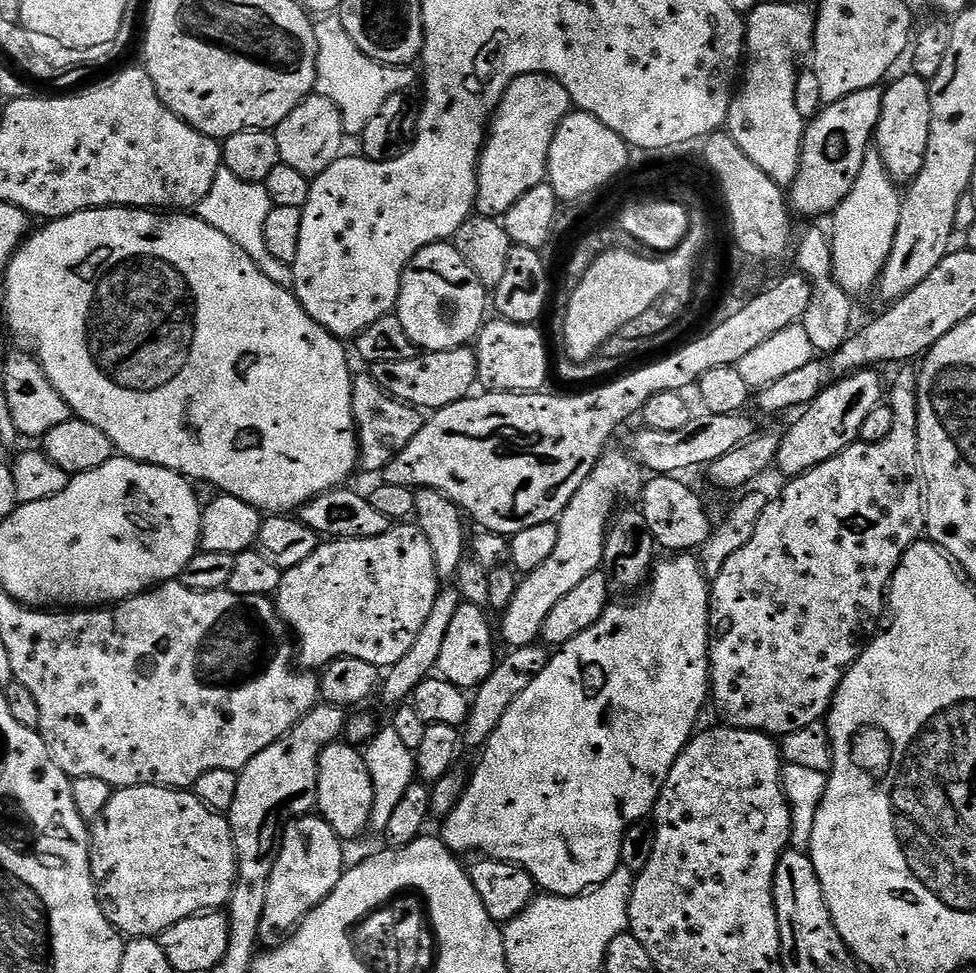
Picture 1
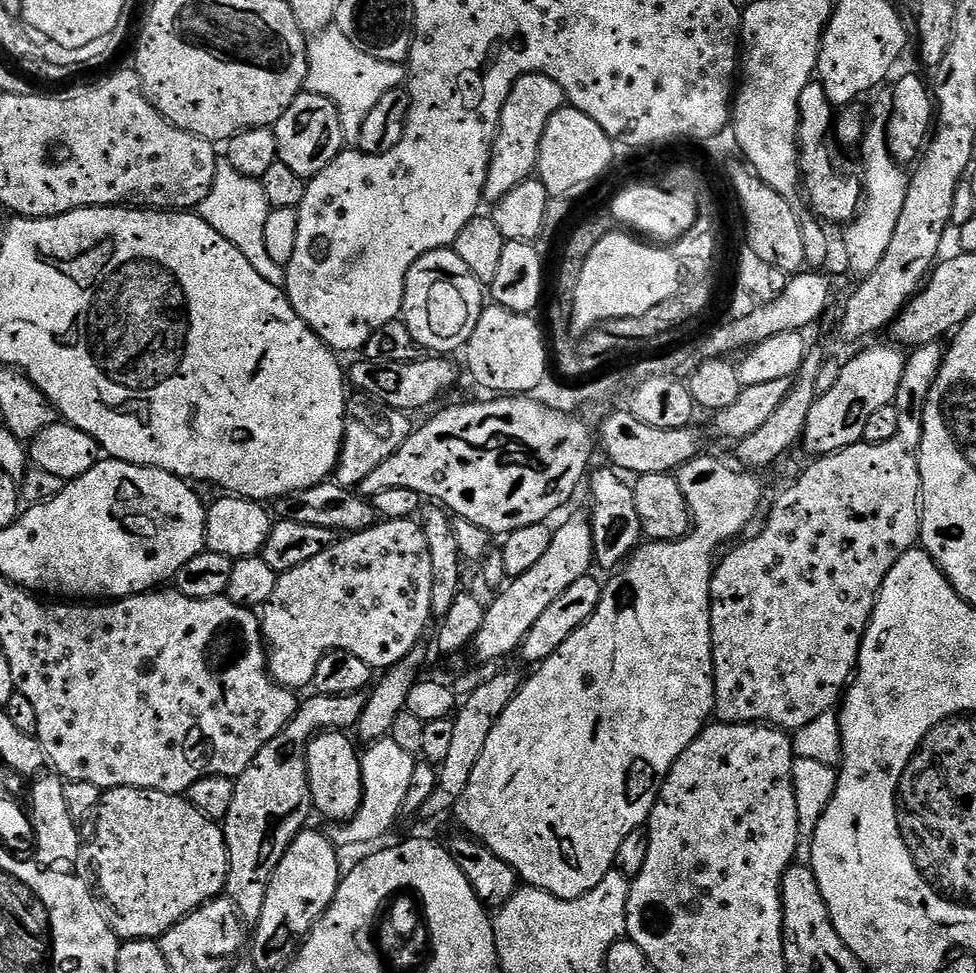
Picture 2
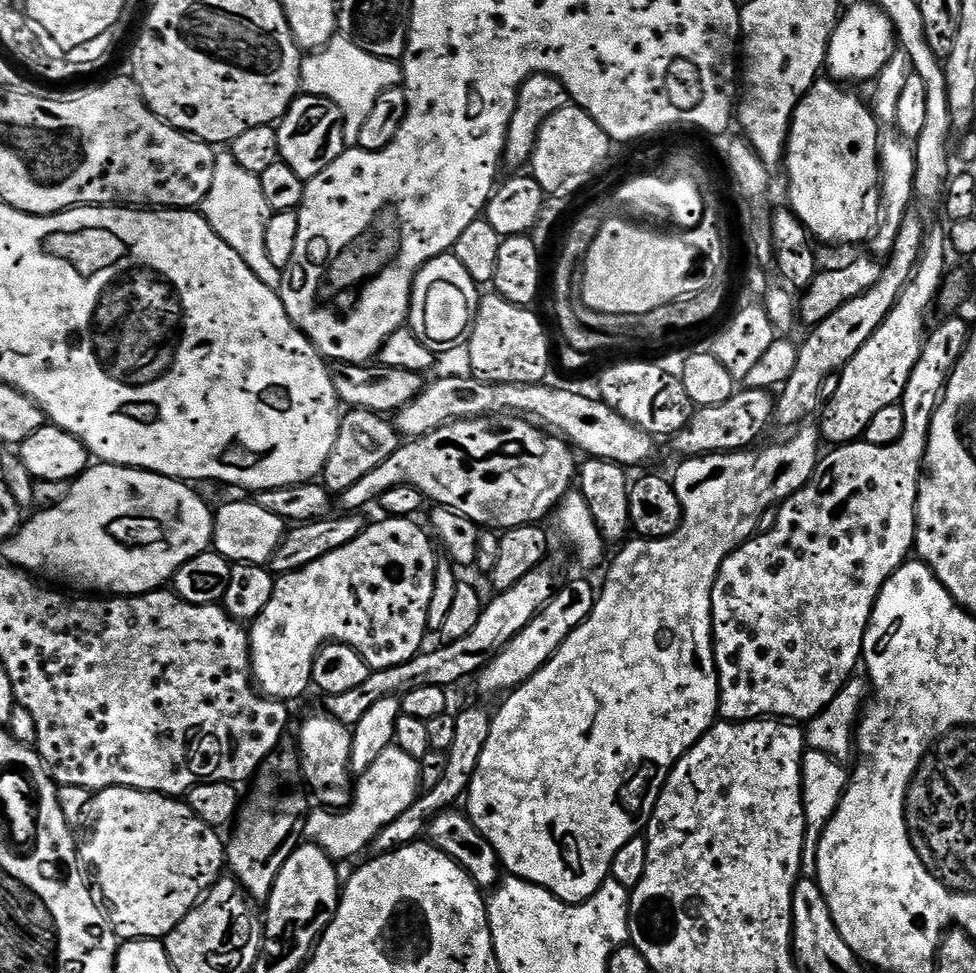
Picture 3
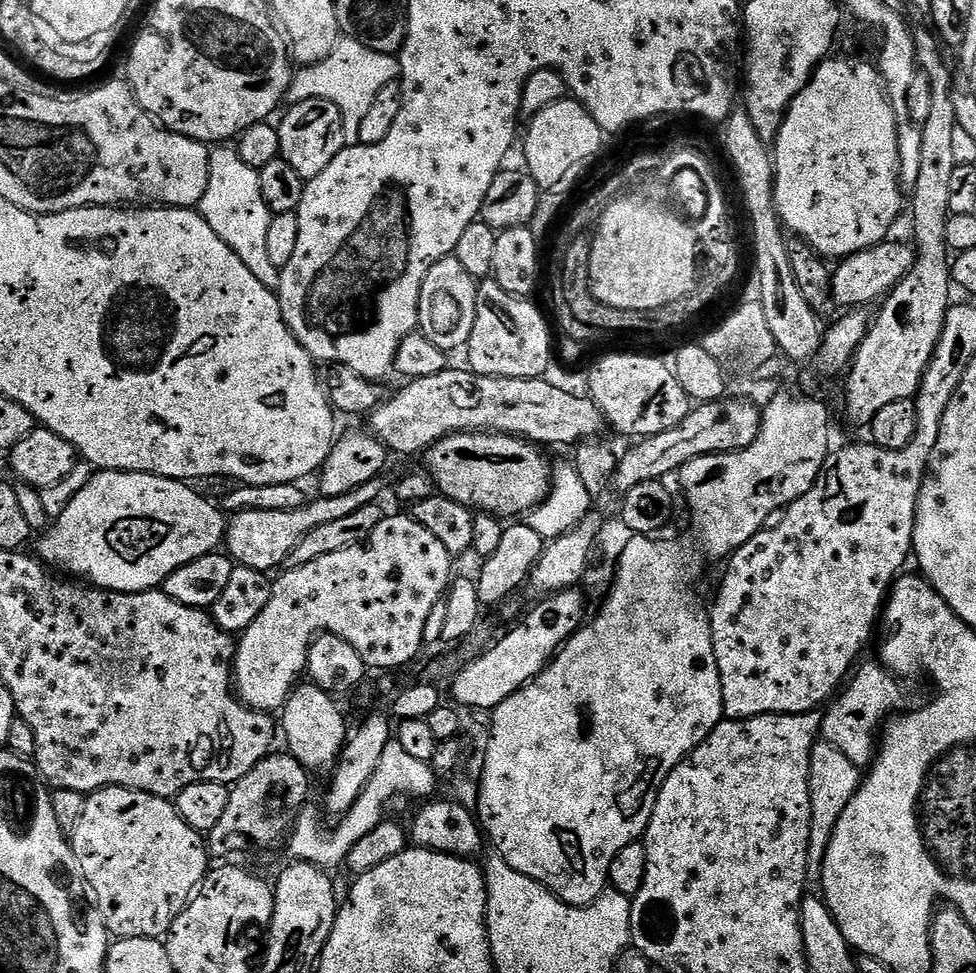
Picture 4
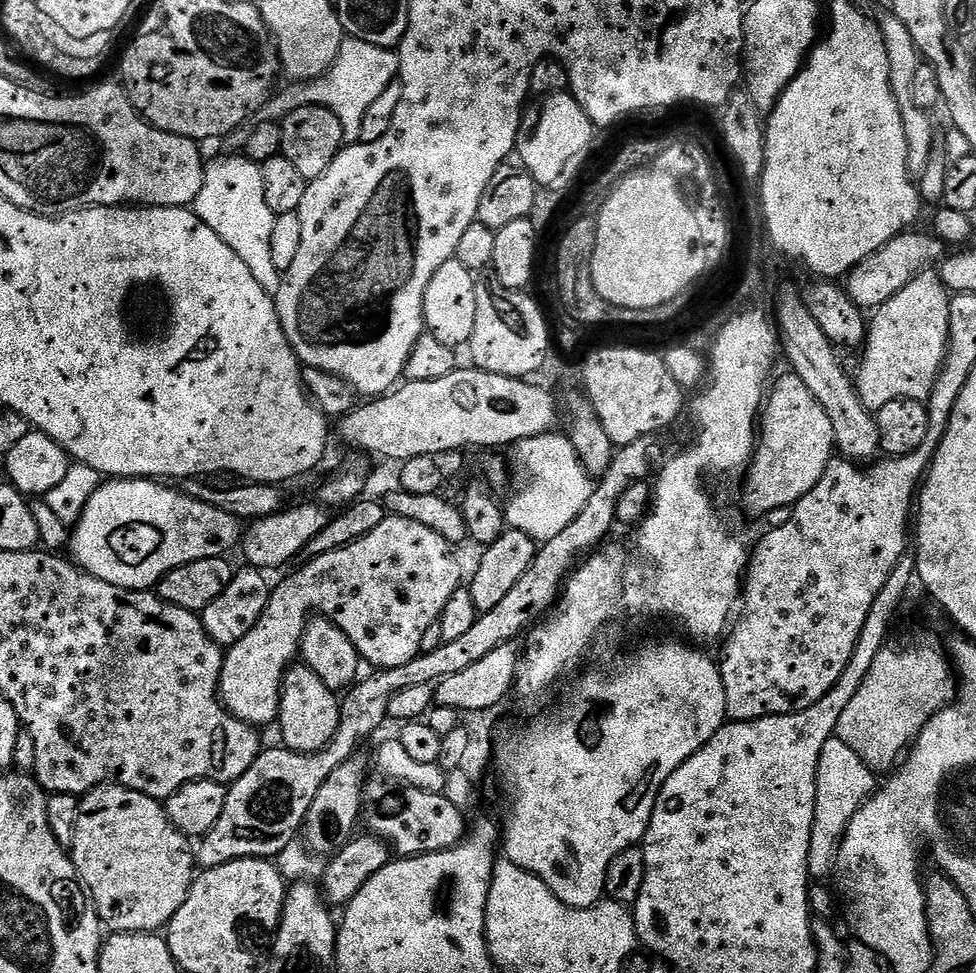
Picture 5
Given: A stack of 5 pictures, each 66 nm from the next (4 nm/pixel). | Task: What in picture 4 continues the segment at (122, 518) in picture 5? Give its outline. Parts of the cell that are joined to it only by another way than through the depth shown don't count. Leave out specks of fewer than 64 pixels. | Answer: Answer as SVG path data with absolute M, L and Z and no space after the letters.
M97 471L90 482L74 494L70 506L51 521L50 527L41 535L45 536L35 541L35 555L49 569L103 588L105 592L150 592L159 589L164 580L178 570L178 566L186 566L186 562L194 562L194 558L217 551L226 540L225 513L192 488L195 487L183 480L171 480L149 472Z

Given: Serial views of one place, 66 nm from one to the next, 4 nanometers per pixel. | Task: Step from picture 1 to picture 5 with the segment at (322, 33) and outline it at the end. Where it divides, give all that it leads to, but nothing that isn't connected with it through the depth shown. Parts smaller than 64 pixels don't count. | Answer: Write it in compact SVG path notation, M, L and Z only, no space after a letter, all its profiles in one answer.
M346 38L338 50L338 58L334 58L323 76L317 80L296 82L288 86L292 88L281 87L257 110L254 120L256 124L283 122L294 110L305 108L308 104L317 104L320 108L329 108L338 118L338 122L342 122L345 145L359 144L362 118L365 117L367 108L399 75L400 58L393 49L370 46L370 42Z

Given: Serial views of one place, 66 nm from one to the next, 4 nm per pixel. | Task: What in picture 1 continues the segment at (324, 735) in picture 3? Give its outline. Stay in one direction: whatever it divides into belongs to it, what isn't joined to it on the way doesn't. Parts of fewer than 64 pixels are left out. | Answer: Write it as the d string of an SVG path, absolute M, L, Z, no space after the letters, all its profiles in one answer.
M347 742L328 744L322 750L318 762L318 794L316 808L319 815L334 830L341 841L356 840L364 831L369 831L369 816L373 810L373 783L370 770L359 747Z

